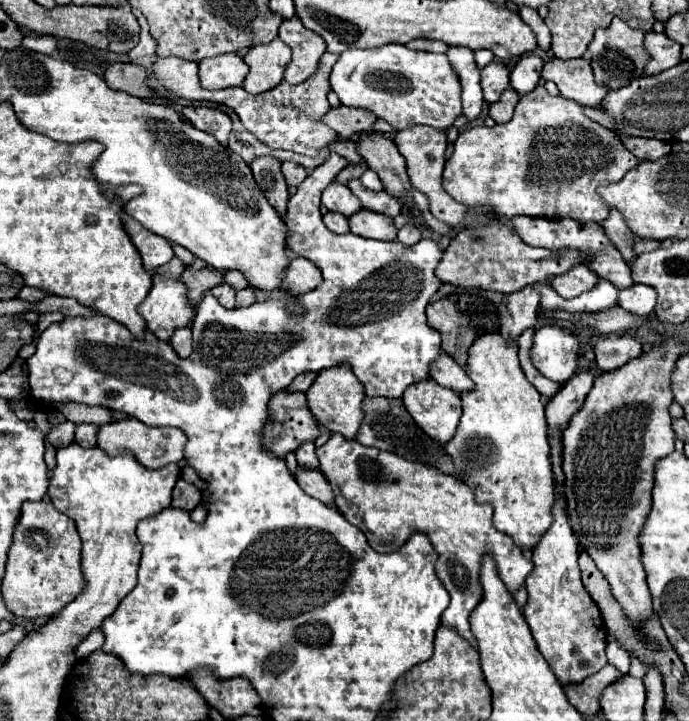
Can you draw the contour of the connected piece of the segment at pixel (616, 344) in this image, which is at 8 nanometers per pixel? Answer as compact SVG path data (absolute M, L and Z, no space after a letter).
M611 337L611 339L599 339L599 343L593 343L595 361L601 371L615 371L623 367L629 359L635 359L643 353L643 345L635 341L633 337Z

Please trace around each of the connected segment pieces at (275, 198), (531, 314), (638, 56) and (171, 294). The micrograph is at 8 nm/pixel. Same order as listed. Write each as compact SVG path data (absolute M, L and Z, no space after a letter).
M259 157L251 163L251 171L253 171L255 183L263 189L267 201L275 207L279 217L285 219L289 193L287 193L287 185L281 173L281 163L271 157Z
M531 287L505 295L501 305L501 335L505 341L517 341L521 333L529 327L535 327L539 317L539 297Z
M615 17L609 27L595 31L595 37L589 45L589 53L595 79L599 79L599 83L607 83L607 87L611 89L621 89L633 79L643 77L643 69L649 63L649 53L643 47L643 33L639 29L631 29L619 17Z
M153 271L153 287L147 299L139 305L139 313L157 339L169 341L175 327L191 325L195 307L189 303L187 287L181 279L171 279Z

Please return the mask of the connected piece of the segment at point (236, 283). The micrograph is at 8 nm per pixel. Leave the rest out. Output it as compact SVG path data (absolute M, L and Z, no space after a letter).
M225 271L225 281L231 283L231 287L235 287L235 289L249 287L249 281L241 271Z

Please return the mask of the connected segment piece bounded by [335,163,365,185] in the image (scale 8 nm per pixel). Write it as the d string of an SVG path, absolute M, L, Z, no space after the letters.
M359 163L359 165L347 165L347 167L335 177L335 181L347 185L351 179L359 179L359 175L361 175L363 171L365 171L365 163Z

